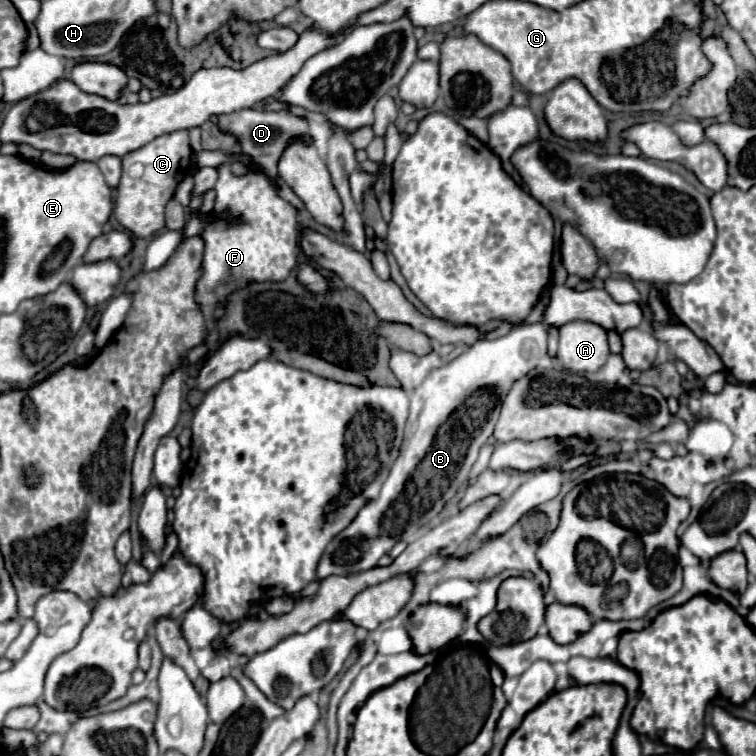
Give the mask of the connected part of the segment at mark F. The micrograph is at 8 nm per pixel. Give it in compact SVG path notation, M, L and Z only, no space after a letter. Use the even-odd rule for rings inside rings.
M228 164L220 166L220 178L214 186L216 190L216 210L230 210L234 216L242 218L240 226L212 224L206 228L202 238L206 238L204 252L204 274L198 280L198 304L204 310L212 310L216 318L224 314L226 296L248 282L264 282L264 280L284 280L288 270L296 264L300 254L298 232L300 224L296 220L296 208L278 198L272 190L268 178L258 170L250 168L250 174L236 178L232 176Z

